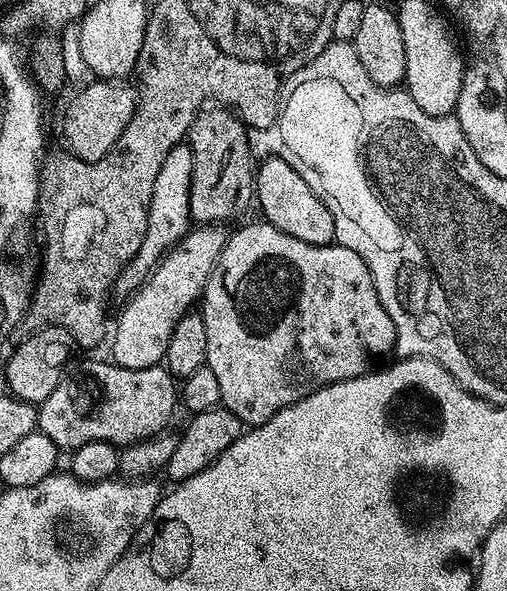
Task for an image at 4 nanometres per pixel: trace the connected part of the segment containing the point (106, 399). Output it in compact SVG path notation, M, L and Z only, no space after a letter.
M86 360L83 364L75 363L74 372L67 371L62 381L44 398L44 402L37 405L37 431L44 433L57 448L79 448L88 442L103 440L115 446L135 444L148 436L154 436L163 431L170 420L170 415L176 408L176 380L164 366L141 368L132 370L122 368L113 362L105 364L102 360Z

